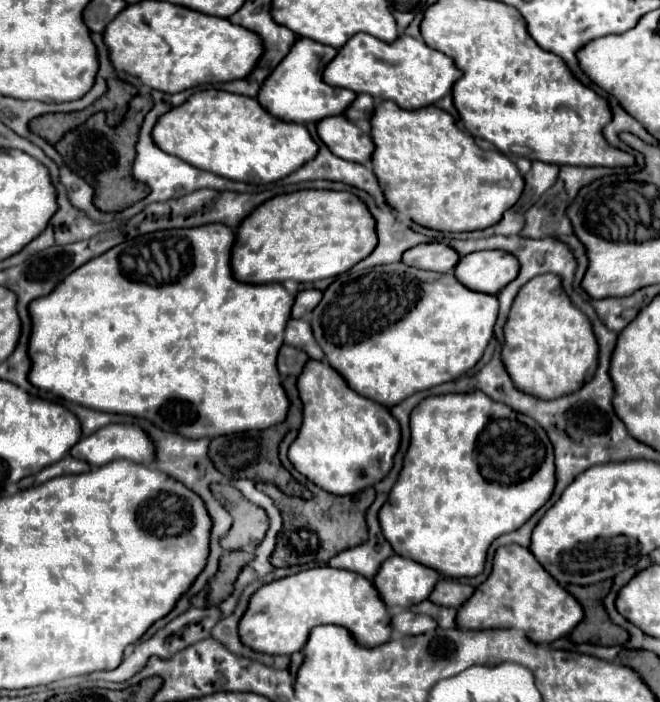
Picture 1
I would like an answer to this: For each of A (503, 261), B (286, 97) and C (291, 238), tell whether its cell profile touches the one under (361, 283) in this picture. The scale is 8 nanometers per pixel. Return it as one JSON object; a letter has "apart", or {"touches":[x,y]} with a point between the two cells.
{"A":{"touches":[468,287]},"B":"apart","C":{"touches":[344,272]}}

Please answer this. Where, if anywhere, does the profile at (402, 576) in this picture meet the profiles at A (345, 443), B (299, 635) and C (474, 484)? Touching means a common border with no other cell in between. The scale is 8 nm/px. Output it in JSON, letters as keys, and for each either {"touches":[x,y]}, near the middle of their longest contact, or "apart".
{"A":"apart","B":{"touches":[380,596]},"C":{"touches":[418,563]}}

